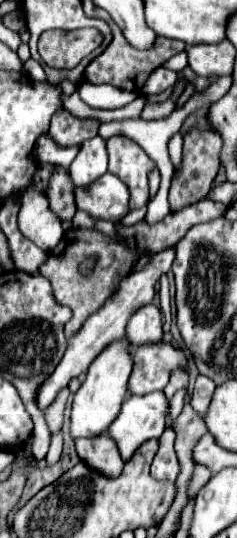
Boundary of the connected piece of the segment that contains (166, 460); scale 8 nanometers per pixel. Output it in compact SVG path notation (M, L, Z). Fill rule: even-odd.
M164 431L160 437L160 449L152 461L152 477L160 481L176 481L180 475L180 465L174 451L174 431Z

